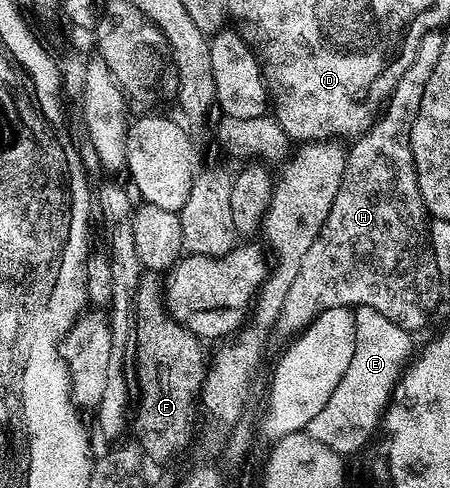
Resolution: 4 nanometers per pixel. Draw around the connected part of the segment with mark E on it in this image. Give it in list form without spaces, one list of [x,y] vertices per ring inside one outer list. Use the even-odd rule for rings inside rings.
[[[361,305],[355,308],[353,317],[354,340],[352,353],[348,353],[350,359],[348,365],[352,365],[352,369],[346,369],[344,385],[340,385],[340,389],[336,389],[336,397],[332,397],[332,401],[334,399],[348,399],[348,401],[338,401],[336,407],[356,407],[354,405],[356,399],[380,399],[380,385],[386,387],[386,396],[391,399],[392,392],[411,358],[412,341],[409,335],[392,322],[387,314]]]

